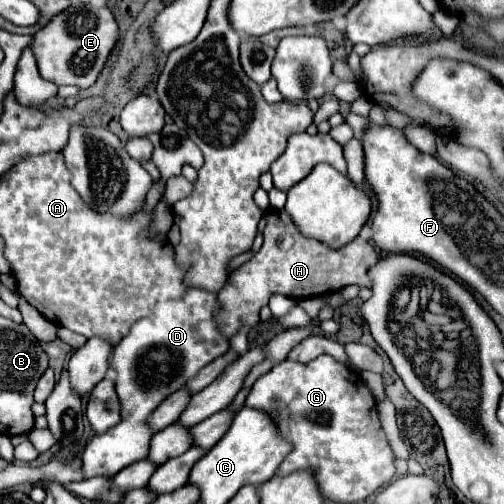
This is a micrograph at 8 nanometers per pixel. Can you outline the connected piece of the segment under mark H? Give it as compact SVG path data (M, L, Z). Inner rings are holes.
M269 208L265 212L265 232L263 246L249 262L229 274L227 284L219 292L219 302L223 310L217 314L219 328L225 336L233 336L241 326L255 326L259 322L259 310L271 298L271 294L285 294L289 298L313 298L321 294L337 292L349 284L359 284L369 288L367 270L379 260L373 244L363 238L355 238L341 248L329 248L327 244L307 238L293 224L291 216L283 210Z

